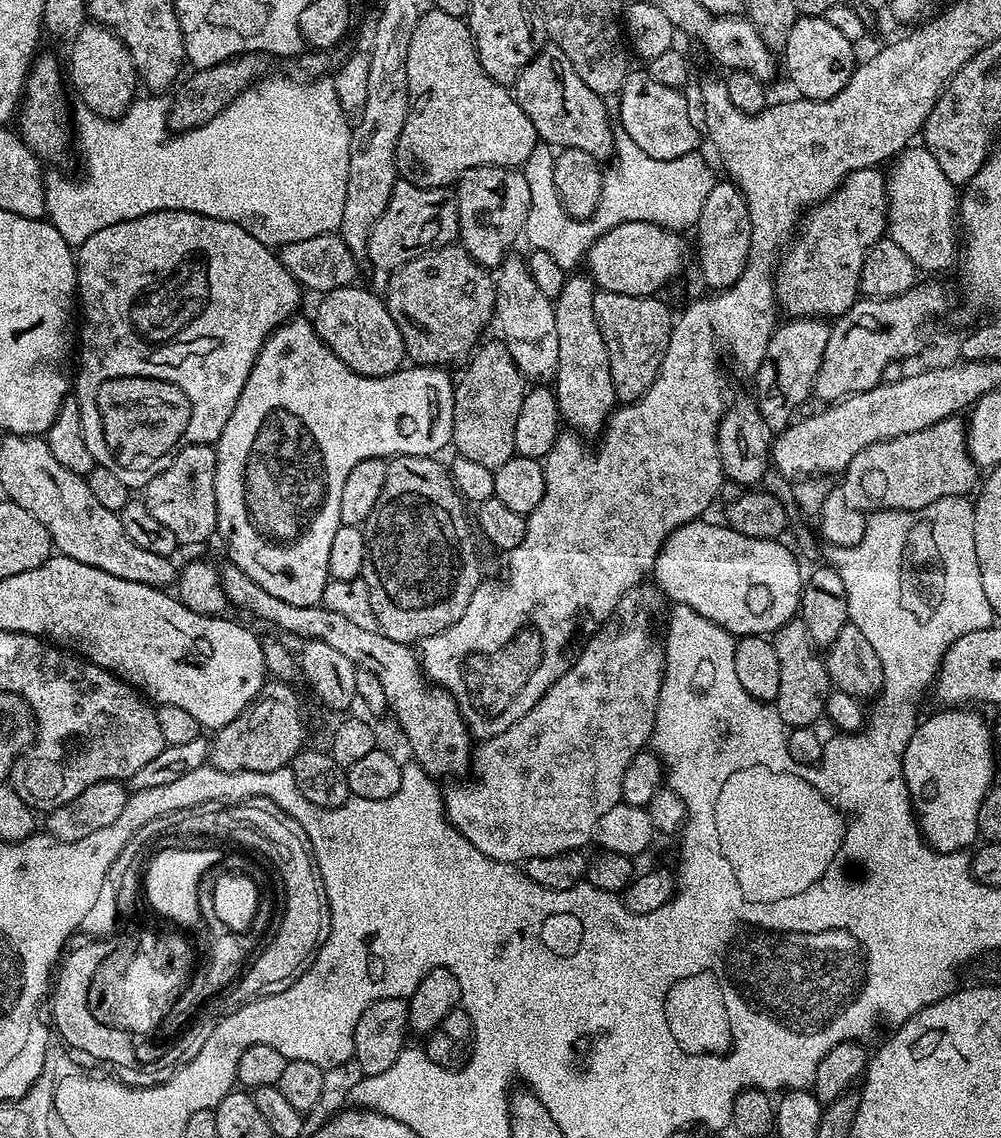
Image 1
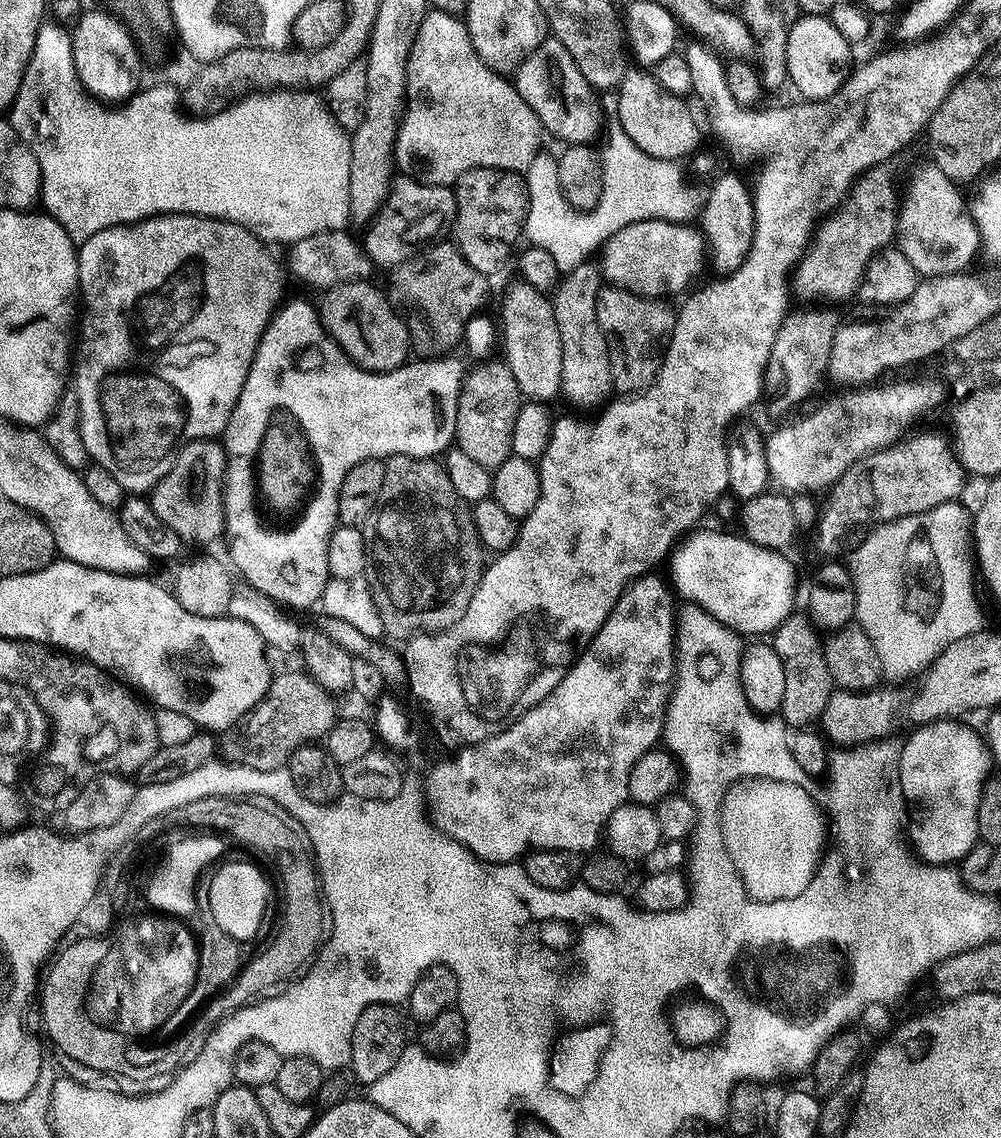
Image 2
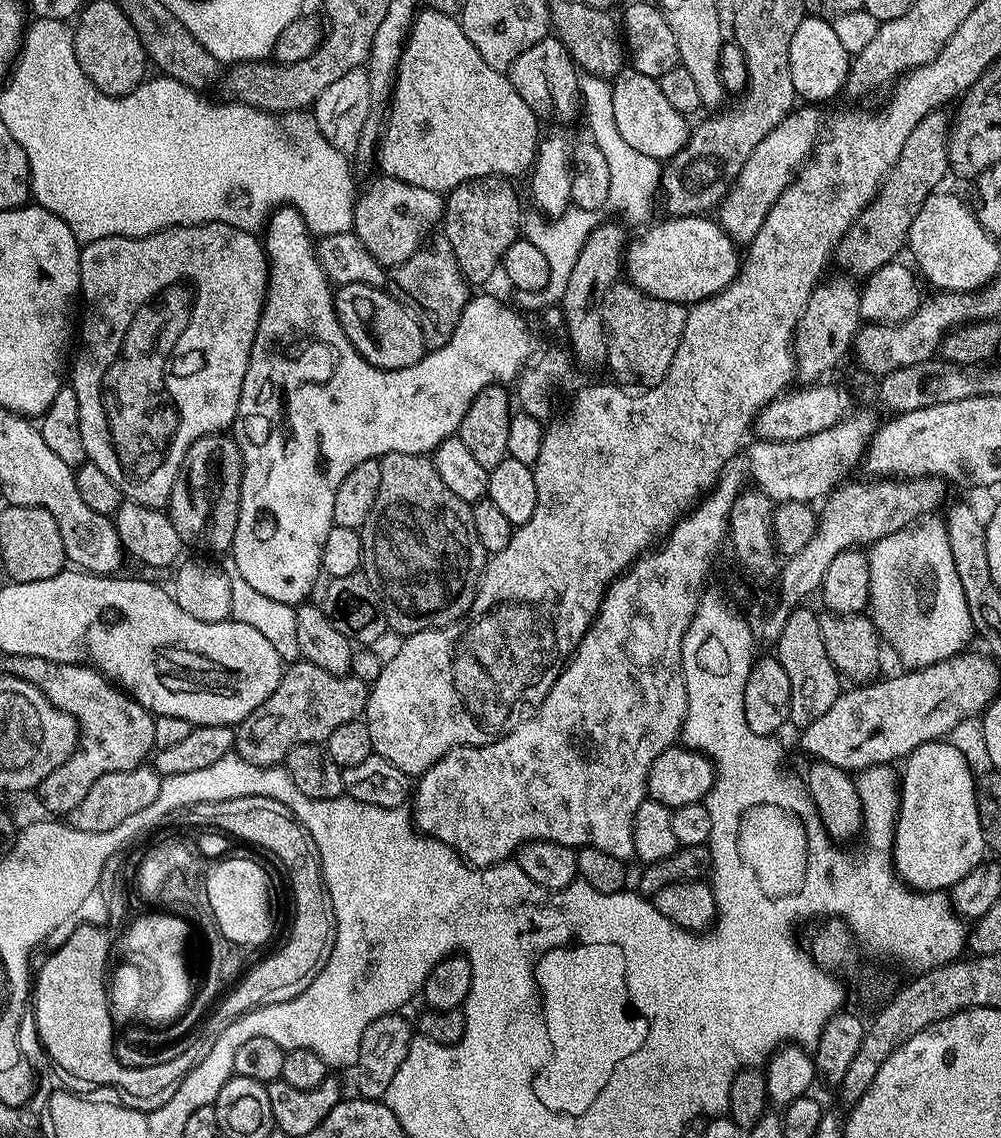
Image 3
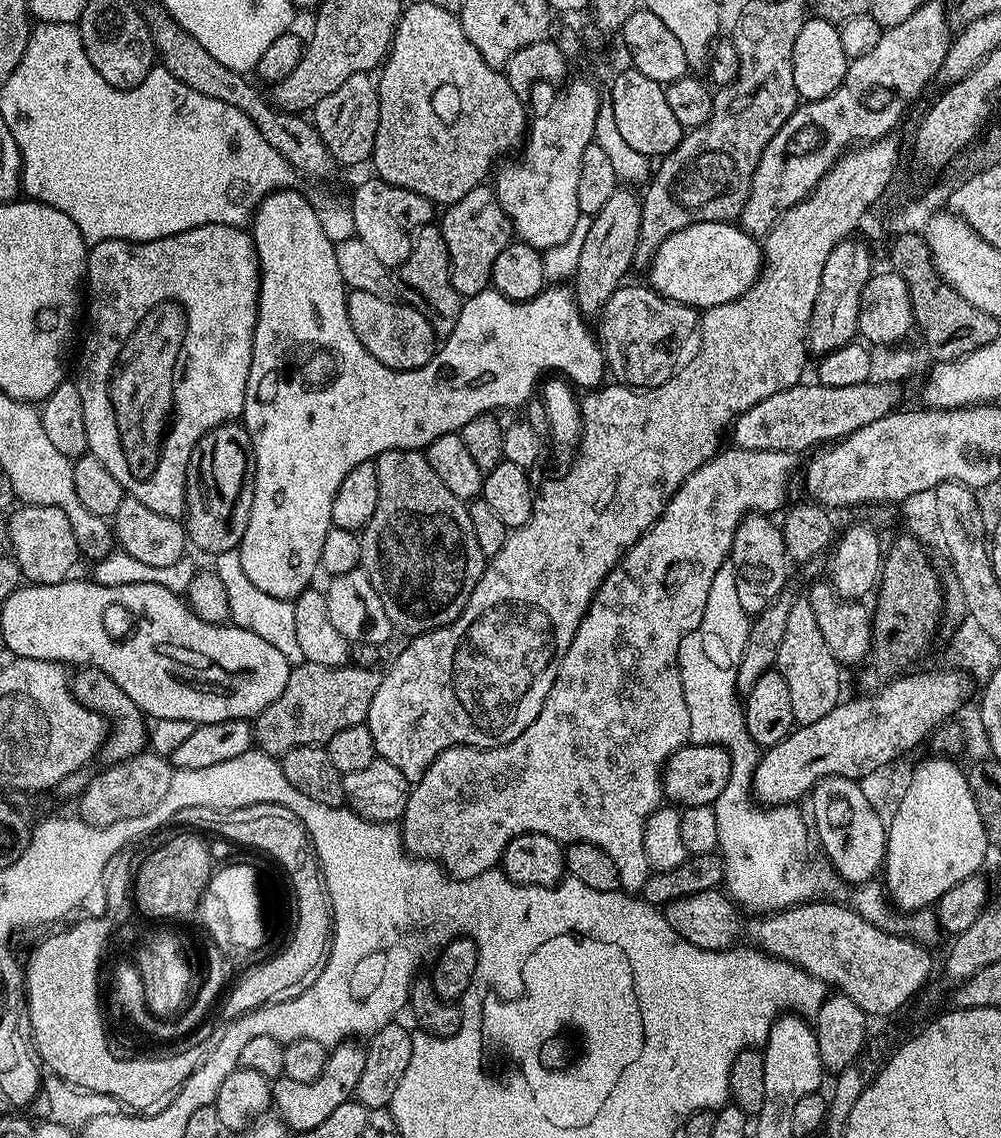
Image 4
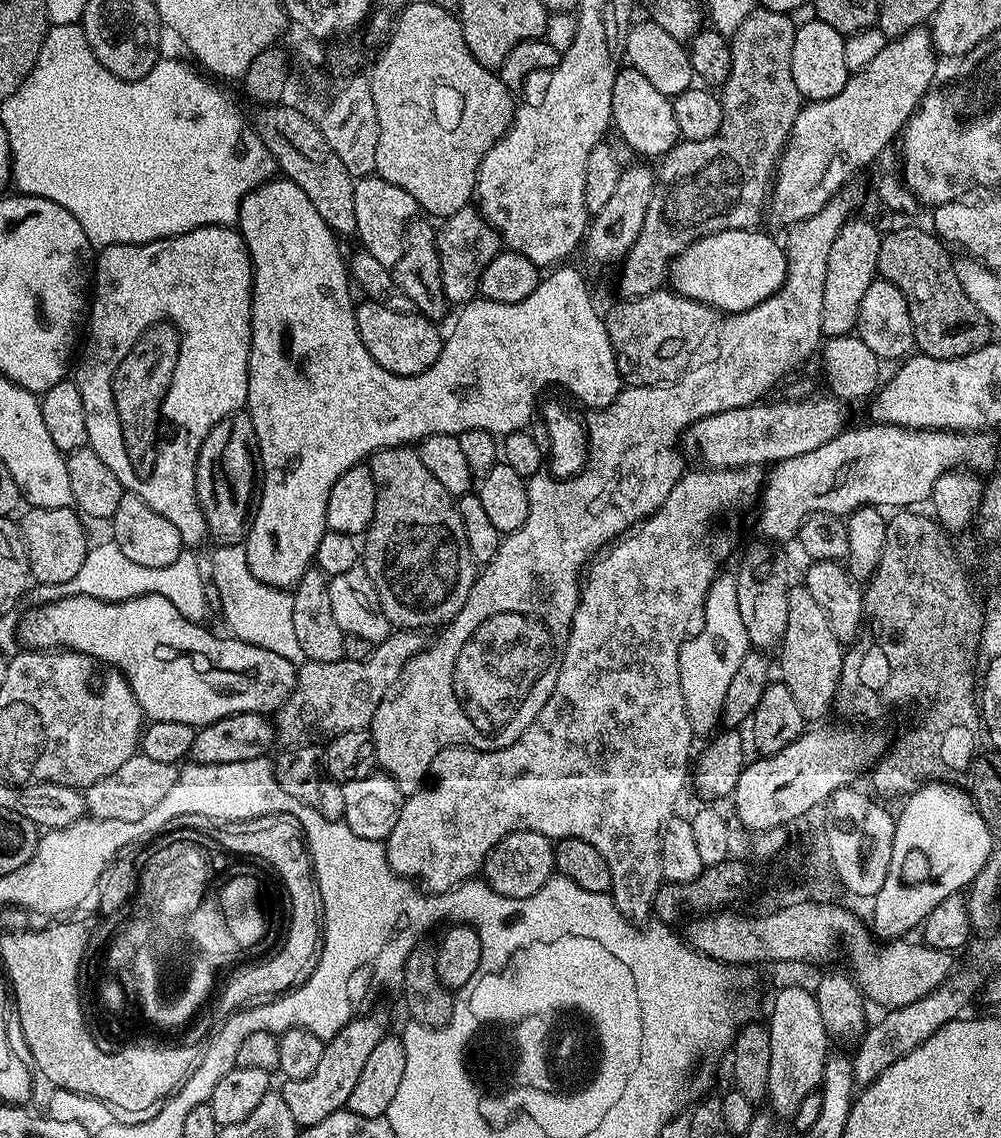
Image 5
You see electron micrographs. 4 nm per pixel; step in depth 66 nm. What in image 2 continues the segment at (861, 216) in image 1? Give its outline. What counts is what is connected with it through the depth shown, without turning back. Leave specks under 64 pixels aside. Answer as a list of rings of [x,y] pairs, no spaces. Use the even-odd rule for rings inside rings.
[[[888,166],[865,172],[844,197],[843,204],[819,221],[807,252],[790,277],[791,291],[804,300],[816,300],[812,302],[836,302],[832,300],[855,297],[868,263],[895,241],[897,211],[898,184],[896,188]]]

